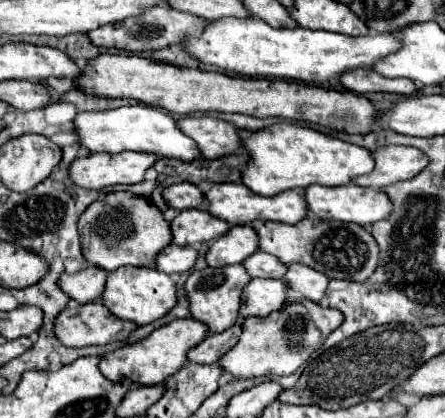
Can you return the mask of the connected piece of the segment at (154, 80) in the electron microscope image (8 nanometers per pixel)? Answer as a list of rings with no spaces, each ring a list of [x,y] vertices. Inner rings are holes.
[[[99,55],[83,67],[81,79],[75,79],[77,89],[99,97],[127,97],[141,103],[163,107],[169,113],[243,113],[253,117],[283,117],[293,121],[307,121],[325,125],[335,131],[359,133],[373,131],[379,107],[375,107],[367,97],[355,95],[351,91],[331,91],[315,85],[305,85],[297,81],[269,81],[269,79],[245,79],[229,77],[215,71],[183,69],[167,63],[149,61],[143,57],[125,55]]]

